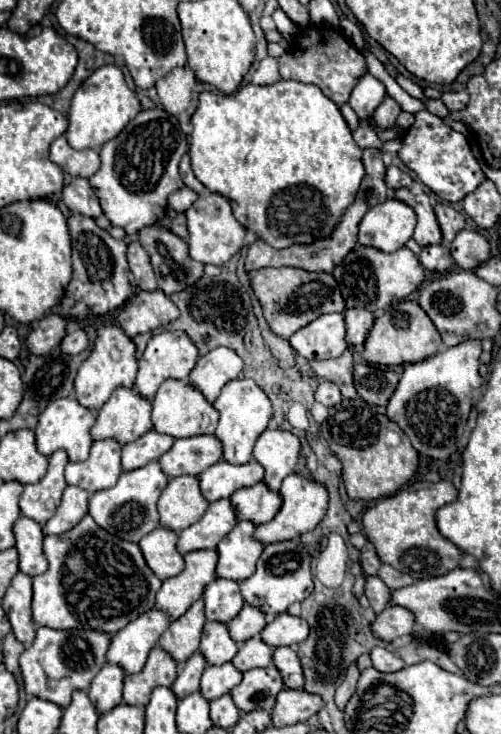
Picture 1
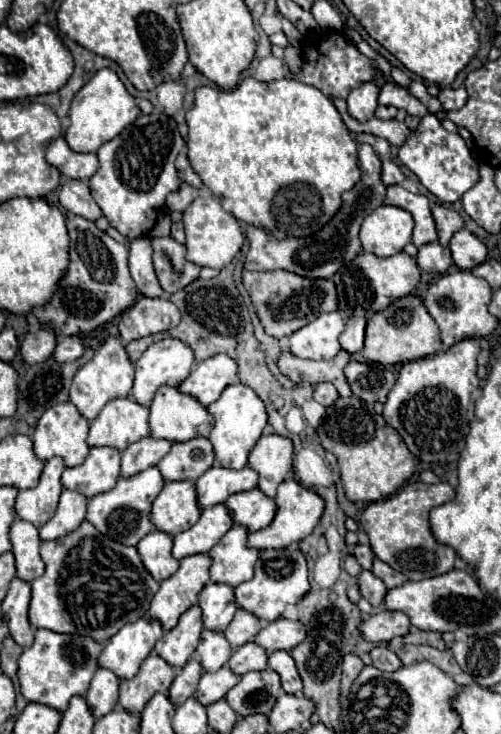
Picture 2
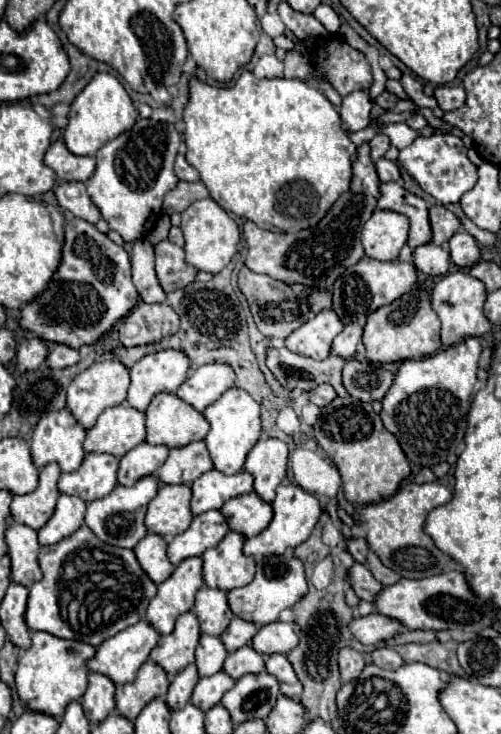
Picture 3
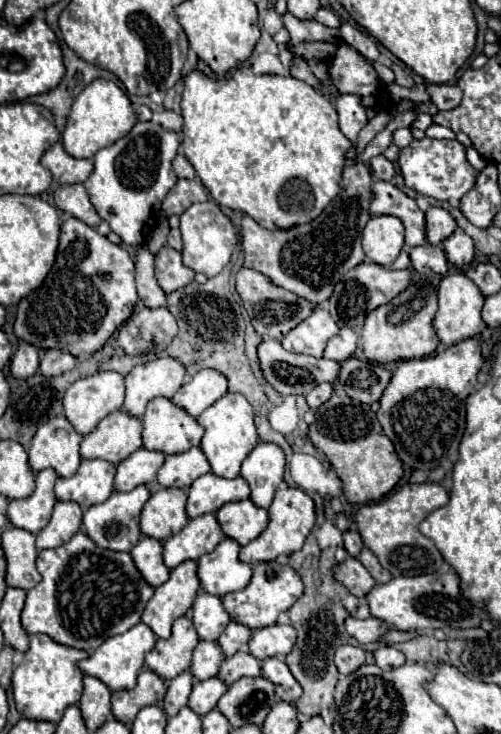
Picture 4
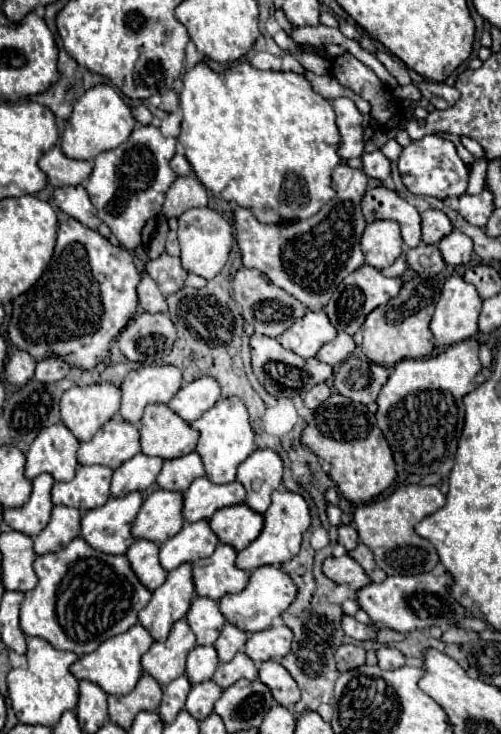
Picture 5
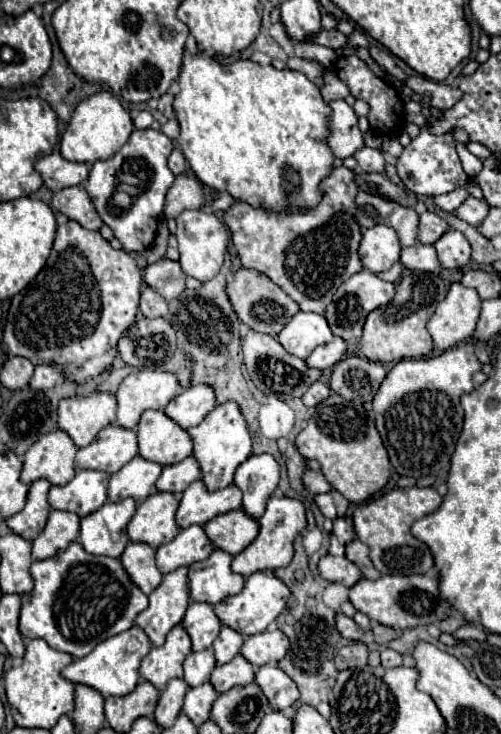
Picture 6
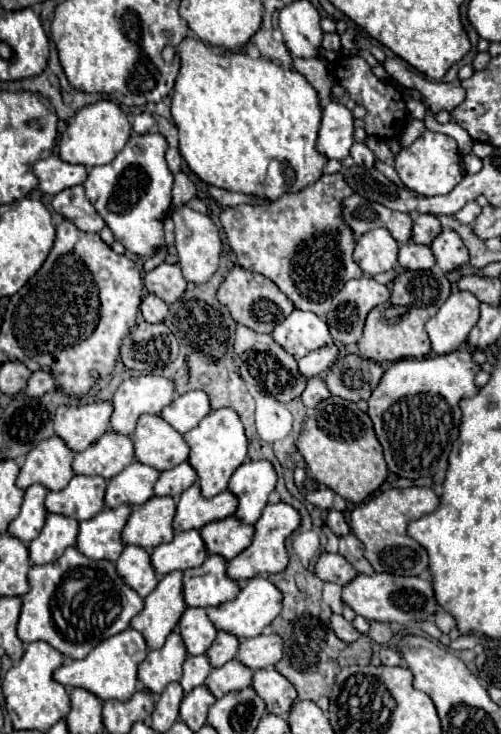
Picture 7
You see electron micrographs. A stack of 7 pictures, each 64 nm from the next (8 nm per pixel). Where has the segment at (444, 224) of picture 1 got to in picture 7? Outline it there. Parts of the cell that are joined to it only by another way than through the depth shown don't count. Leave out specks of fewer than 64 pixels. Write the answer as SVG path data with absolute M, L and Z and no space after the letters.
M416 214L412 224L412 242L430 246L430 242L440 234L442 226L436 216L432 214Z

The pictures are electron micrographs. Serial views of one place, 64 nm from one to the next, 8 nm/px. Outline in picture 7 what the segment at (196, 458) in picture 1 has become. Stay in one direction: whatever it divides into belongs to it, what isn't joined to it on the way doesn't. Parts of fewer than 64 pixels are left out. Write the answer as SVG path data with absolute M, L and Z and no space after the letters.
M182 462L176 468L164 470L160 474L160 478L154 486L154 494L156 496L170 496L176 500L184 490L188 490L192 484L196 484L196 480L198 480L196 470L188 462Z

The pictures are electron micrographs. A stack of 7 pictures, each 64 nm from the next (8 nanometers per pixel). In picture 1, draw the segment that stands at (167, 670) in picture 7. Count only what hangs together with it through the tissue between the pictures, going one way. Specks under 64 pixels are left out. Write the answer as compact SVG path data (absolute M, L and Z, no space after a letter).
M198 600L186 610L186 614L170 622L168 630L158 640L158 646L166 650L178 664L186 662L200 646L200 634L204 622L206 622L204 602Z

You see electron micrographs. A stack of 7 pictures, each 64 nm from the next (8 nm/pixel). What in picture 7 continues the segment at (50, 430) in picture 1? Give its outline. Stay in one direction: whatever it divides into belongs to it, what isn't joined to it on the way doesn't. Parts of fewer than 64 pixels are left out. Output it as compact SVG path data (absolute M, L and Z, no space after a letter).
M58 436L42 440L32 452L28 452L16 486L26 490L32 484L40 484L46 490L62 490L74 476L72 458L74 452Z

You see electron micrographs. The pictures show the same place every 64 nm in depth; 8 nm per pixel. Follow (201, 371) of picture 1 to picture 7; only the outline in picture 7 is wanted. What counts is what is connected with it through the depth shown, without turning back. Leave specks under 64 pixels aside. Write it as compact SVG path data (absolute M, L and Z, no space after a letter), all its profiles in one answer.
M192 390L186 392L182 396L176 396L164 410L162 410L162 418L180 434L186 434L188 430L196 428L196 424L200 424L200 420L204 416L208 416L210 412L210 404L208 404L208 396L204 396L204 392L200 390Z

